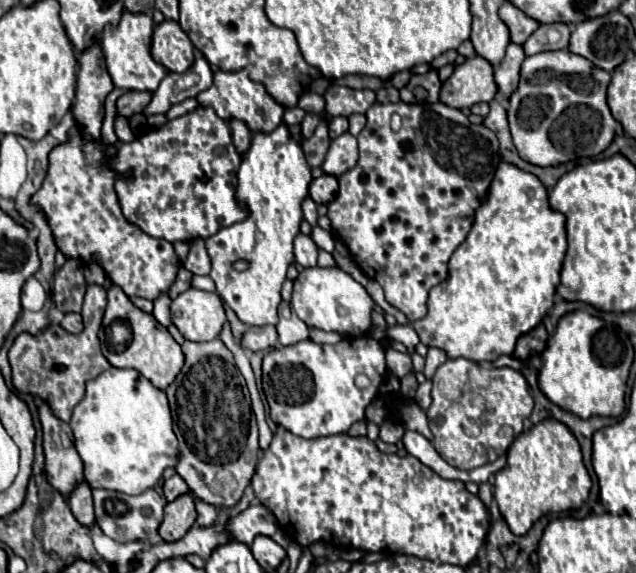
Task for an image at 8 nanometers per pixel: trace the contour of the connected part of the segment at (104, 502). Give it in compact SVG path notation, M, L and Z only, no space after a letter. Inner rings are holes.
M94 489L94 511L96 511L96 523L104 531L104 535L112 537L118 543L130 543L130 541L158 541L158 525L162 523L162 511L166 501L154 491L148 489L140 495L124 495L116 491L106 489Z

